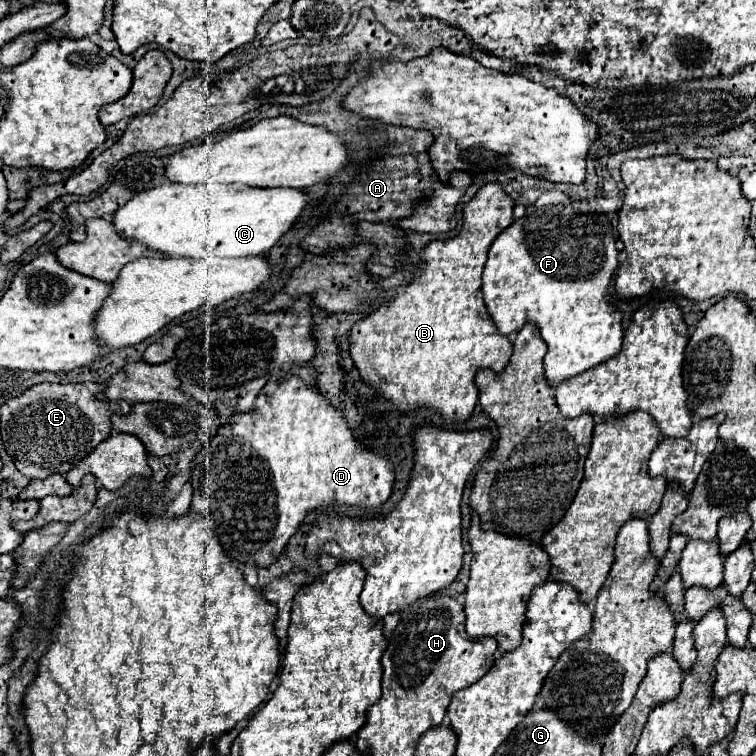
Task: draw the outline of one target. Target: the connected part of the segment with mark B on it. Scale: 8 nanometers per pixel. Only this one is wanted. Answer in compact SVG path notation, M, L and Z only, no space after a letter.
M490 182L480 188L476 196L464 206L464 222L460 234L448 242L428 242L420 258L422 266L414 272L412 280L406 280L404 286L396 290L396 296L392 296L392 300L382 302L380 308L350 328L350 352L360 376L364 382L376 386L386 400L398 406L398 410L410 412L418 406L432 406L444 414L444 418L466 420L478 402L478 388L474 384L476 372L480 368L502 372L510 362L512 340L500 336L494 320L486 310L482 298L482 270L490 244L514 220L512 208L514 202L502 186Z

